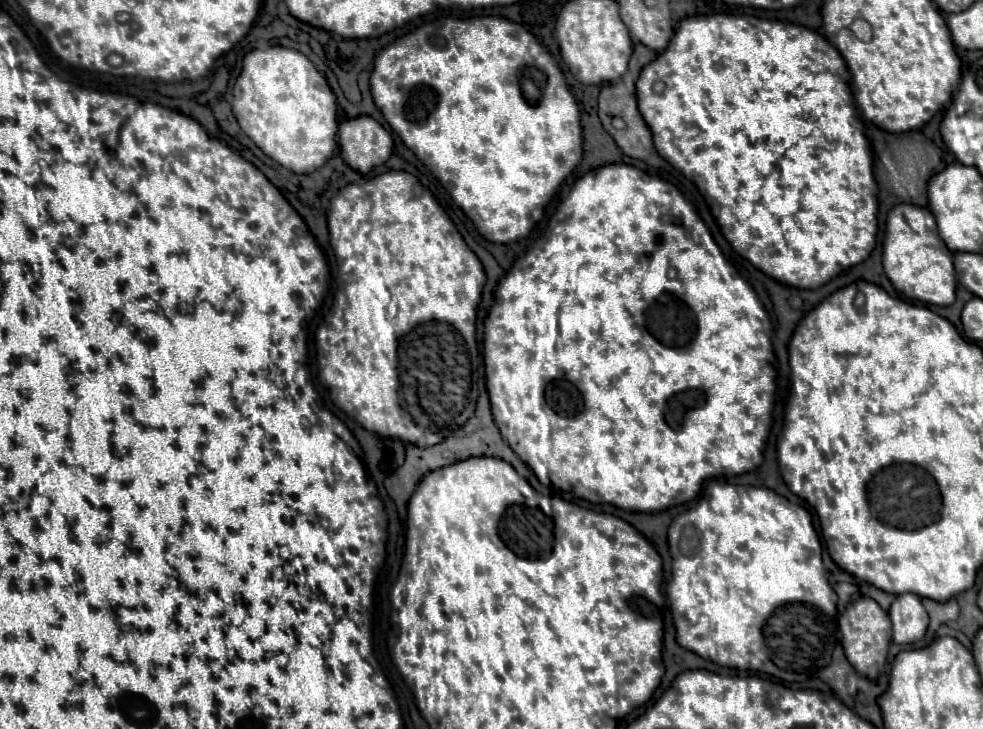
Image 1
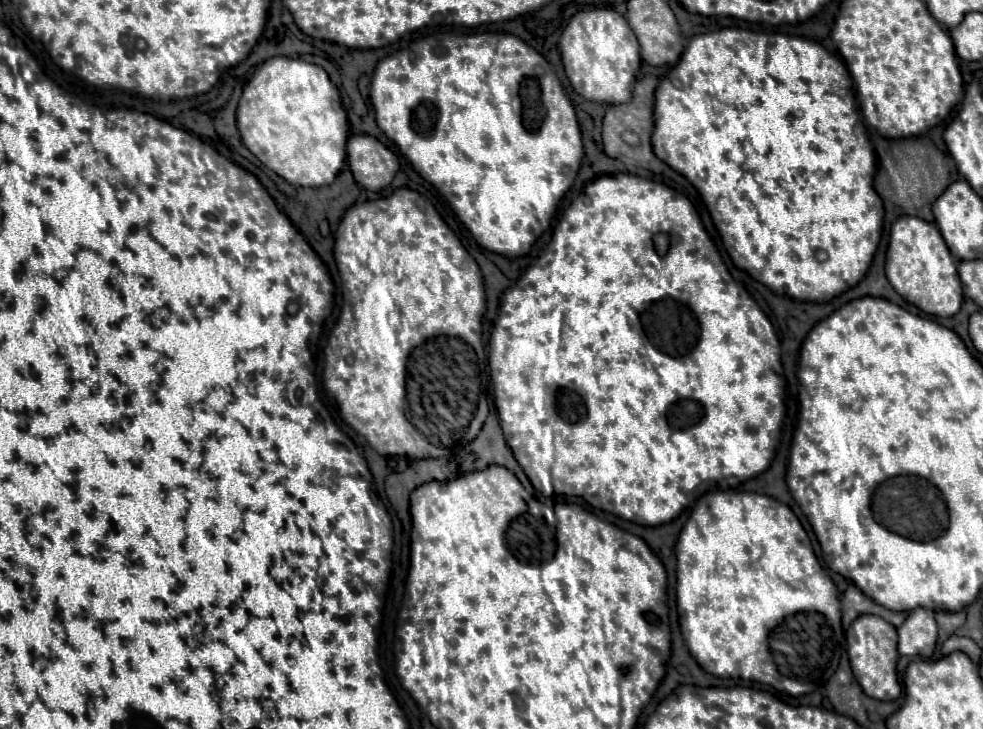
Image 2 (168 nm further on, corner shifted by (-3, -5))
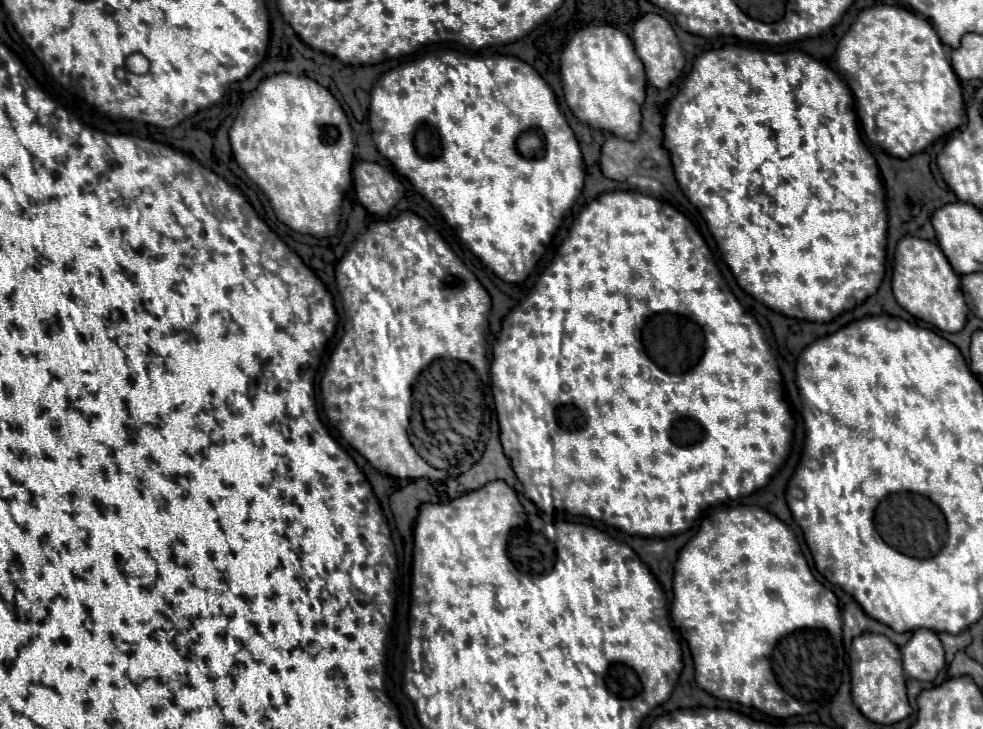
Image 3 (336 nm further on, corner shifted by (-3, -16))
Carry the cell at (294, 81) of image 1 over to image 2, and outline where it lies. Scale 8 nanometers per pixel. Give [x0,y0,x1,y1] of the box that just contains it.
[237,57,349,185]

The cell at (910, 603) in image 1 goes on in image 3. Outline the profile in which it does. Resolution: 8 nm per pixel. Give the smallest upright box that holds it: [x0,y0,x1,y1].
[901,628,945,680]

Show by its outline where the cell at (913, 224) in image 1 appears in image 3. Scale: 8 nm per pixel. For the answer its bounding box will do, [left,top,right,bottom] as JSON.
[891,236,967,332]

